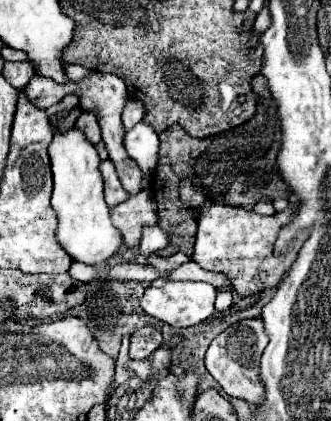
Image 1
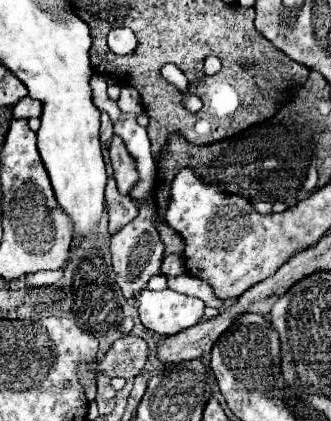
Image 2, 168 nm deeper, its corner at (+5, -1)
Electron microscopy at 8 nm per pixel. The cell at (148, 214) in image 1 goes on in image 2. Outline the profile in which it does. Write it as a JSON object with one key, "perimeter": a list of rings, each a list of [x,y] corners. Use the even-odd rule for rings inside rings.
{"perimeter":[[[141,204],[139,206],[139,216],[111,238],[111,262],[113,262],[113,270],[115,270],[115,280],[117,280],[121,292],[127,300],[135,298],[137,292],[145,290],[147,282],[155,274],[161,272],[165,246],[159,238],[159,232],[157,232],[155,224],[153,224],[153,218],[155,218],[153,208],[147,206],[147,204]]]}

